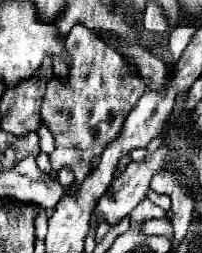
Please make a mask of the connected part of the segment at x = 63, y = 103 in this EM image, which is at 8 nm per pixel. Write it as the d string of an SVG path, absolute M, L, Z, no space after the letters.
M84 25L72 27L66 37L66 49L74 59L72 69L66 83L58 77L48 81L42 103L42 123L50 129L56 143L56 149L50 153L52 173L70 169L76 183L82 183L92 173L94 159L100 157L104 147L120 135L126 115L144 95L146 85L122 55Z

